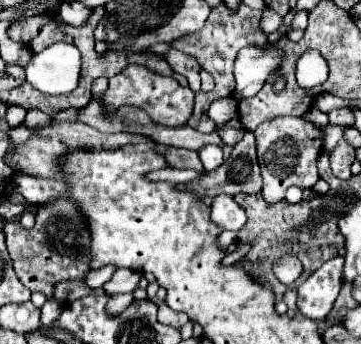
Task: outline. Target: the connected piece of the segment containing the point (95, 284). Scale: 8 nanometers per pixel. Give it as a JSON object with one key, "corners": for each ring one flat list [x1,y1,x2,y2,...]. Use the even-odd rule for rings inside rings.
{"corners":[[104,266,102,270,92,270,92,272,86,276,86,284,88,284,88,288,92,288,92,290,102,288,102,286,112,278,114,272,116,272,114,266]]}

